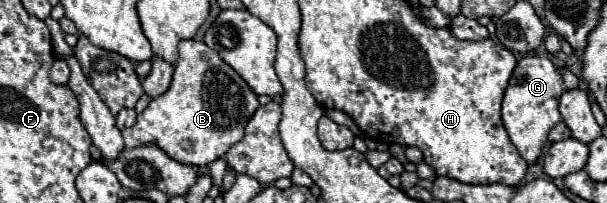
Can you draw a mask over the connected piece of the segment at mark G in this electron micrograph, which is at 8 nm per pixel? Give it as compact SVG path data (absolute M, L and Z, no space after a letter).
M530 55L518 61L508 87L504 91L502 99L502 123L516 145L518 153L528 165L534 165L542 153L544 143L548 141L548 131L560 123L560 111L558 101L562 93L566 91L564 81L558 73L558 69L552 65L550 59L542 59L538 55Z

